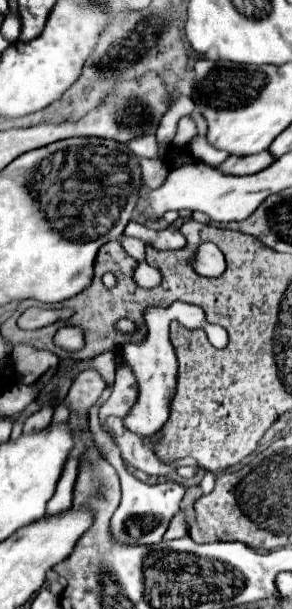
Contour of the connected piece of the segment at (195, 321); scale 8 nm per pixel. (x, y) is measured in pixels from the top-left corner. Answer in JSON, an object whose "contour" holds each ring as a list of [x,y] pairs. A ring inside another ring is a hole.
{"contour":[[[176,301],[168,308],[148,308],[146,310],[146,324],[148,324],[148,338],[142,344],[124,344],[120,358],[132,368],[132,374],[138,384],[138,398],[132,410],[122,418],[124,426],[140,436],[154,436],[170,414],[170,400],[176,386],[176,356],[174,348],[168,338],[168,324],[177,320],[182,326],[190,330],[202,329],[206,332],[208,323],[203,310],[195,305]]]}

